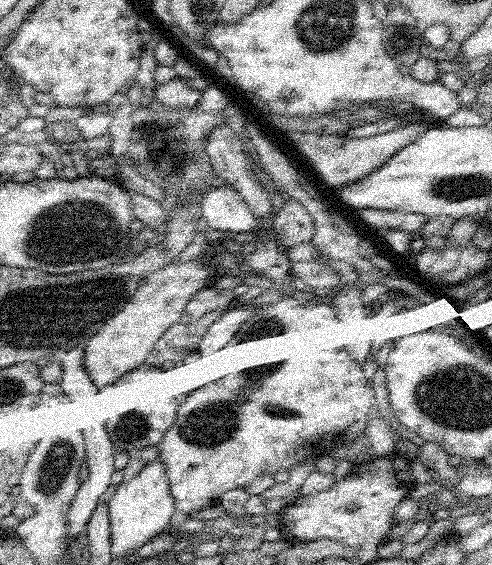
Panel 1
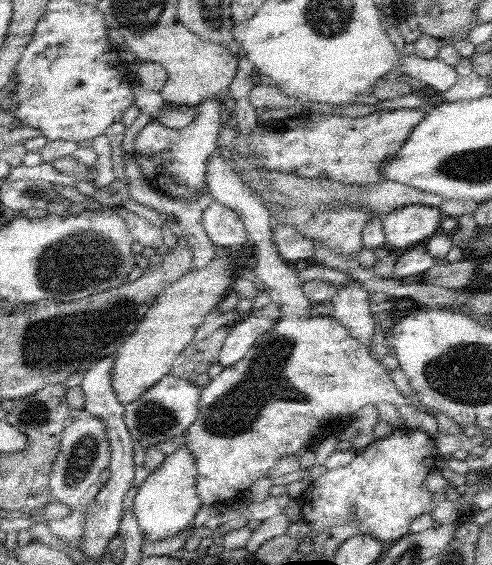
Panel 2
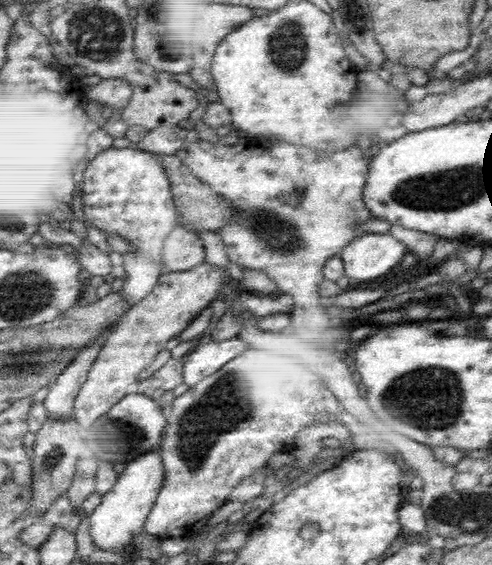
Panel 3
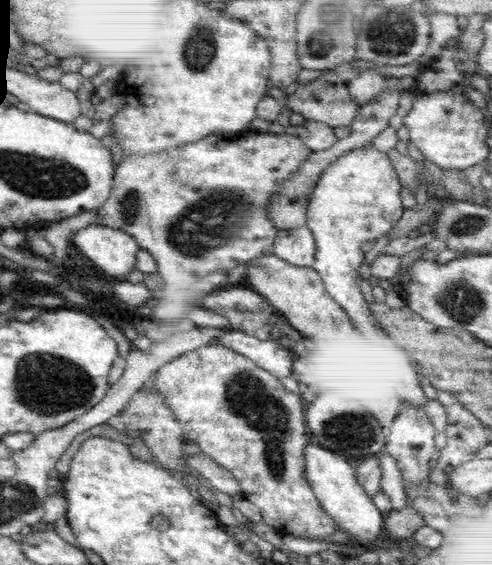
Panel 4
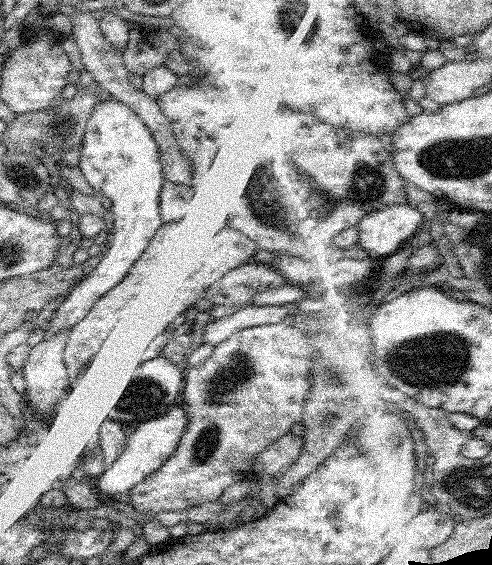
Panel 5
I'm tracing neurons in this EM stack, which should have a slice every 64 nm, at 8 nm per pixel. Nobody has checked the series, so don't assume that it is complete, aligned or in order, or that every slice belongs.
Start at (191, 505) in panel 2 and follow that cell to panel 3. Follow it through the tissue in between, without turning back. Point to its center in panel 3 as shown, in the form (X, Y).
(123, 514)

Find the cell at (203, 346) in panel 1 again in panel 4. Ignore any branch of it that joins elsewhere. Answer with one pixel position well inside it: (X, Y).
(275, 360)

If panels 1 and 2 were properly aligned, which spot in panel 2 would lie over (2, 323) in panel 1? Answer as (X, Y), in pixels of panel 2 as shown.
(22, 353)

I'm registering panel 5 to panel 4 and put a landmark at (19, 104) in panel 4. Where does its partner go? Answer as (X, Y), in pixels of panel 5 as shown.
(488, 88)

